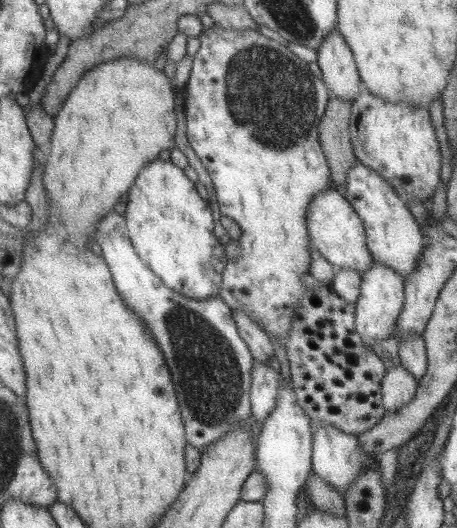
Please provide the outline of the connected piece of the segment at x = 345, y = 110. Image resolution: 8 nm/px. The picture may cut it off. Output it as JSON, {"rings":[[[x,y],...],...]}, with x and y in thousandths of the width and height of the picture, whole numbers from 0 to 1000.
{"rings":[[[720,180],[711,216],[696,235],[696,265],[722,320],[726,350],[755,350],[761,324],[777,313],[761,250],[768,197],[764,189]]]}

